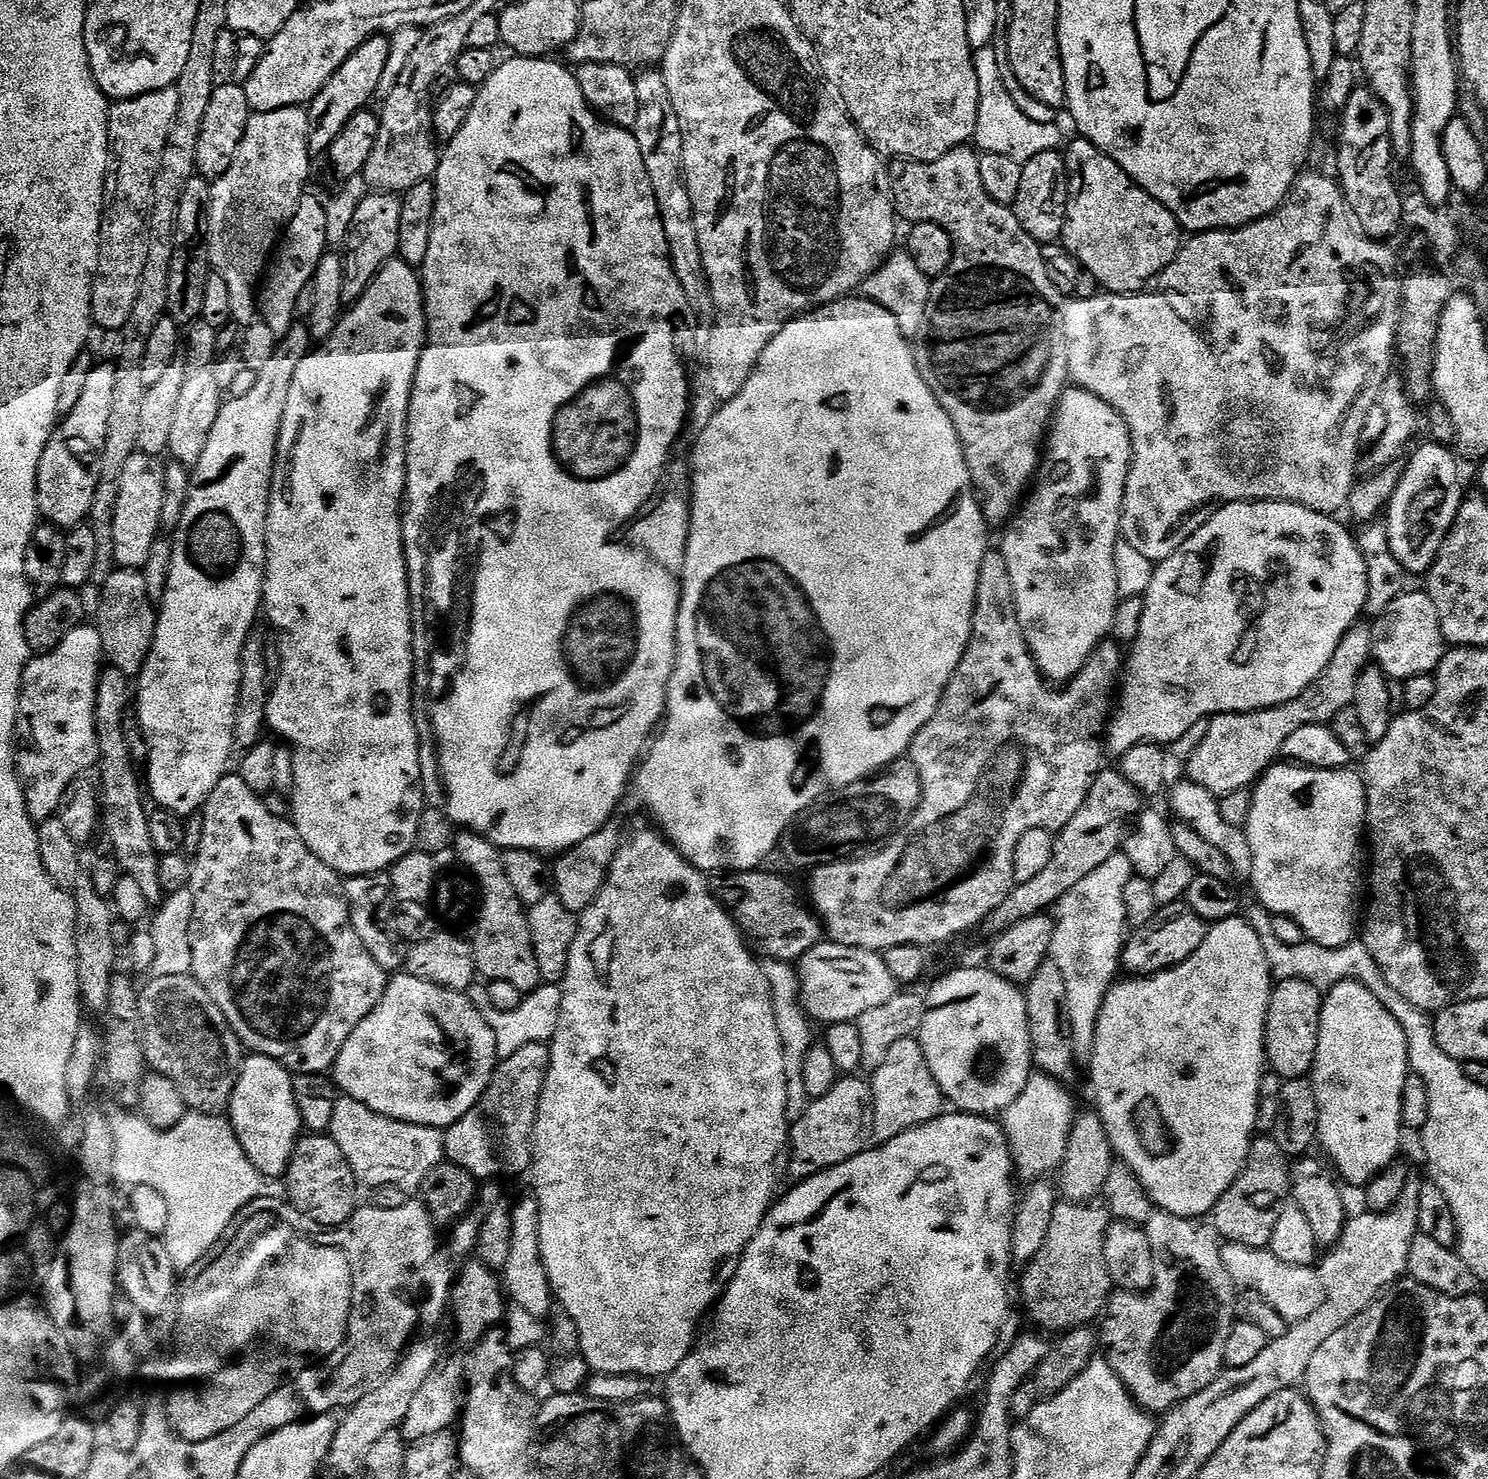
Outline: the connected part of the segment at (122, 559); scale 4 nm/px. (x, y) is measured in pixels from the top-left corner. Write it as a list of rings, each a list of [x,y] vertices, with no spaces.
[[[137,450],[130,454],[122,470],[122,486],[118,490],[118,506],[114,510],[114,558],[121,568],[143,570],[150,562],[154,542],[161,535],[162,494],[166,494],[166,464],[161,457]]]

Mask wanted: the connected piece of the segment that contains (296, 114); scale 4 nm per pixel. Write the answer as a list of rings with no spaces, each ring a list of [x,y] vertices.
[[[303,107],[283,108],[282,110],[270,110],[266,113],[253,112],[248,119],[246,134],[242,134],[242,142],[238,145],[238,150],[234,154],[234,162],[230,162],[230,170],[222,174],[218,179],[211,181],[212,205],[208,208],[207,223],[216,224],[212,228],[212,244],[210,240],[210,259],[215,272],[222,274],[222,279],[226,282],[226,287],[230,293],[230,314],[233,321],[241,326],[257,323],[258,320],[258,285],[278,247],[278,241],[282,235],[284,225],[294,218],[294,210],[298,210],[298,202],[306,195],[304,188],[308,184],[308,171],[312,168],[313,153],[308,150],[308,113]]]

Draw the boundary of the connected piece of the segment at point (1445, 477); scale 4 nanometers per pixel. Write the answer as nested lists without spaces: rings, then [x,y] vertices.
[[[1427,443],[1412,457],[1407,457],[1402,482],[1398,482],[1398,490],[1394,490],[1394,498],[1386,509],[1390,550],[1408,574],[1427,574],[1432,569],[1438,550],[1442,550],[1442,542],[1458,514],[1460,503],[1466,498],[1464,484],[1460,481],[1461,461],[1457,453],[1451,447]]]

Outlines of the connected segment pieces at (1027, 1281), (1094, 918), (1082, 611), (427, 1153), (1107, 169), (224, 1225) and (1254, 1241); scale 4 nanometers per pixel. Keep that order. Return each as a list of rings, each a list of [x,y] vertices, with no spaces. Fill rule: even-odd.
[[[1103,1202],[1057,1203],[1046,1246],[1042,1246],[1042,1250],[1023,1269],[1024,1277],[1020,1280],[1024,1308],[1034,1323],[1045,1328],[1045,1333],[1063,1334],[1091,1325],[1091,1320],[1096,1315],[1097,1319],[1107,1309],[1114,1292],[1104,1253],[1111,1223],[1112,1214]]]
[[[1118,854],[1102,862],[1102,866],[1098,866],[1098,870],[1093,870],[1088,877],[1082,878],[1082,882],[1078,882],[1078,886],[1074,886],[1070,894],[1060,899],[1054,909],[1056,934],[1050,956],[1055,960],[1058,970],[1062,970],[1062,979],[1066,982],[1066,998],[1070,1002],[1072,1041],[1076,1043],[1077,1053],[1080,1054],[1087,1053],[1092,1047],[1102,1002],[1117,981],[1116,972],[1121,971],[1120,956],[1124,952],[1124,942],[1130,932],[1126,918],[1126,886],[1133,876],[1130,858]]]
[[[1069,387],[1061,396],[1059,404],[1056,405],[1054,419],[1051,421],[1050,431],[1046,436],[1046,447],[1042,452],[1034,487],[1031,489],[1026,503],[1017,511],[1011,523],[1007,525],[1006,531],[1003,533],[1005,536],[1004,545],[1002,545],[1006,567],[1010,569],[1010,586],[1014,586],[1016,613],[1020,619],[1024,637],[1037,666],[1040,667],[1040,671],[1044,673],[1049,681],[1067,682],[1073,680],[1084,669],[1084,664],[1087,663],[1096,648],[1109,639],[1116,617],[1116,607],[1120,605],[1122,599],[1118,590],[1118,574],[1114,570],[1114,550],[1122,536],[1120,515],[1124,512],[1124,491],[1128,485],[1128,473],[1132,471],[1133,463],[1132,439],[1128,433],[1126,422],[1120,417],[1120,412],[1114,410],[1114,406],[1110,406],[1102,398],[1090,394],[1084,388]]]
[[[341,1095],[334,1106],[334,1119],[330,1122],[327,1135],[331,1136],[342,1154],[346,1154],[346,1162],[350,1162],[350,1170],[354,1170],[354,1178],[361,1189],[364,1188],[401,1188],[404,1192],[423,1189],[426,1178],[434,1166],[445,1163],[444,1132],[439,1128],[407,1124],[401,1120],[391,1120],[358,1102],[354,1098]]]
[[[1083,138],[1070,144],[1064,152],[1068,163],[1068,213],[1063,247],[1094,274],[1104,292],[1139,294],[1176,261],[1182,247],[1181,226],[1162,202],[1146,194],[1101,148]]]
[[[189,1111],[182,1122],[178,1122],[178,1126],[173,1128],[155,1128],[143,1114],[120,1115],[124,1116],[115,1117],[112,1125],[112,1133],[116,1139],[116,1180],[132,1188],[154,1186],[154,1190],[160,1191],[166,1197],[166,1203],[170,1205],[172,1240],[165,1239],[164,1245],[177,1273],[191,1273],[197,1266],[203,1265],[209,1259],[208,1251],[229,1235],[230,1229],[237,1223],[236,1215],[251,1200],[258,1199],[263,1192],[272,1200],[283,1201],[288,1195],[287,1183],[269,1182],[257,1170],[254,1162],[246,1158],[246,1150],[242,1150],[238,1142],[231,1119],[223,1115]]]
[[[1260,1134],[1255,1137],[1248,1151],[1248,1157],[1244,1163],[1244,1169],[1238,1174],[1238,1178],[1222,1194],[1222,1198],[1210,1213],[1210,1224],[1217,1237],[1229,1244],[1241,1244],[1251,1248],[1268,1248],[1270,1238],[1274,1238],[1274,1225],[1277,1224],[1282,1210],[1288,1207],[1292,1198],[1292,1164],[1290,1158],[1278,1146],[1278,1142],[1268,1134]]]

